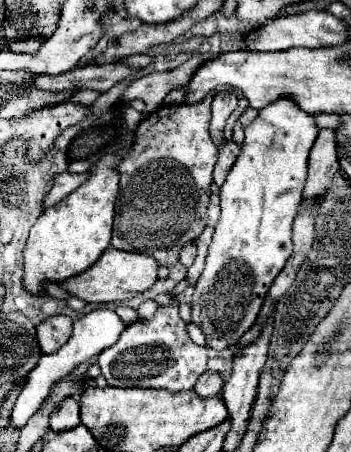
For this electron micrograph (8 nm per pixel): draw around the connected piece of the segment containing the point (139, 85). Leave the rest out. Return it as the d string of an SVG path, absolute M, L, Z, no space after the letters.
M218 33L209 37L209 43L211 45L210 52L207 55L193 55L189 61L186 61L177 67L175 71L171 73L151 73L151 75L145 75L145 77L139 77L139 79L133 79L127 89L125 89L125 95L121 97L123 103L131 101L131 99L143 99L147 103L147 109L145 109L145 115L149 115L151 111L155 111L165 95L171 91L171 89L177 89L177 87L183 87L189 77L193 75L193 71L205 61L205 59L215 59L220 53L220 36Z

